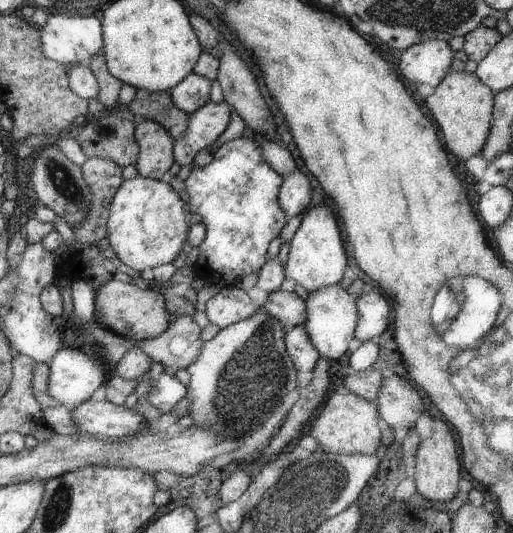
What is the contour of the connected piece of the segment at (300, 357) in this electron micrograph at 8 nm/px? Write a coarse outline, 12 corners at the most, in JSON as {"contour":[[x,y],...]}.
{"contour":[[304,325],[284,335],[296,371],[312,373],[320,353]]}

